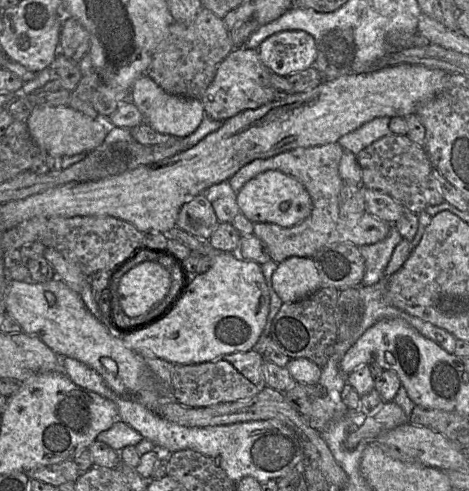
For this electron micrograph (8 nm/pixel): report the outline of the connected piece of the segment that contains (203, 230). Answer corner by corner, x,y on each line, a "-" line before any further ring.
197,195
180,209
176,227
203,240
208,241
219,220
210,201
203,195

